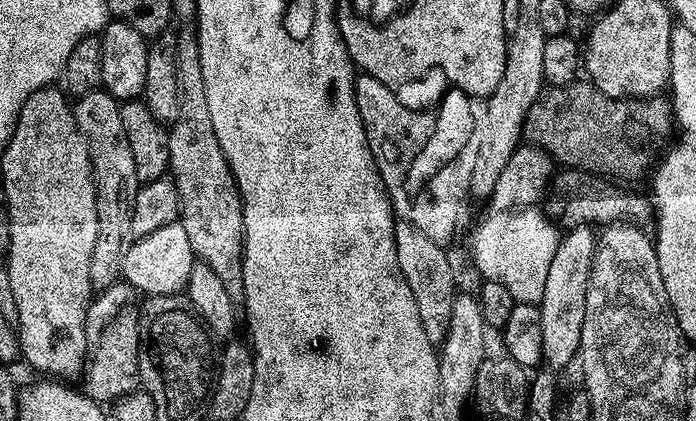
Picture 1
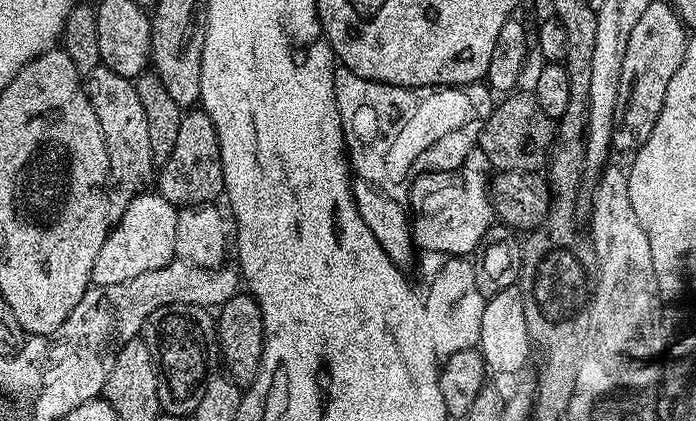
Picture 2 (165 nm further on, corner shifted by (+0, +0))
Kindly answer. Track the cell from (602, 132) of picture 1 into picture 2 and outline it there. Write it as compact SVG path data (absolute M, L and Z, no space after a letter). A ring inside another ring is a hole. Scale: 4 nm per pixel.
M520 91L505 95L480 131L478 152L493 164L496 172L540 172L552 151L552 139L556 137L553 117L542 114L542 106L538 106L531 91Z

